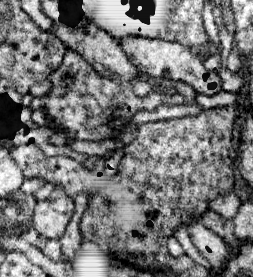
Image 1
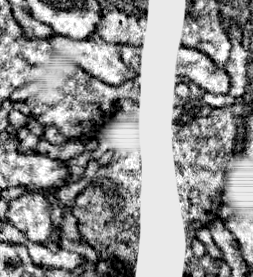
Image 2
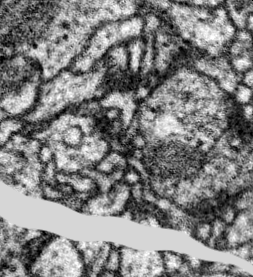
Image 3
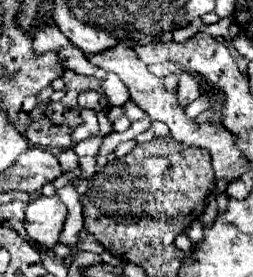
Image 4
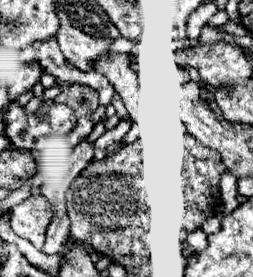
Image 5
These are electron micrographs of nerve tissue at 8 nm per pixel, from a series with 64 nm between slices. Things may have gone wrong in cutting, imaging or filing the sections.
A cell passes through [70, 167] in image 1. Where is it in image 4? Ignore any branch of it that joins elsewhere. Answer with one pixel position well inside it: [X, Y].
[36, 167]

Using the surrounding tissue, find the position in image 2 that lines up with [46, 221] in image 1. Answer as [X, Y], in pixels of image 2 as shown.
[27, 221]

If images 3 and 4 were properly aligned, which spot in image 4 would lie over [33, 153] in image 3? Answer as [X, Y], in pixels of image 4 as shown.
[48, 76]

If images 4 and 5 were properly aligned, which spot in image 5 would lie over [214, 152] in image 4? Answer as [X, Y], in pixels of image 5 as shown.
[227, 151]

